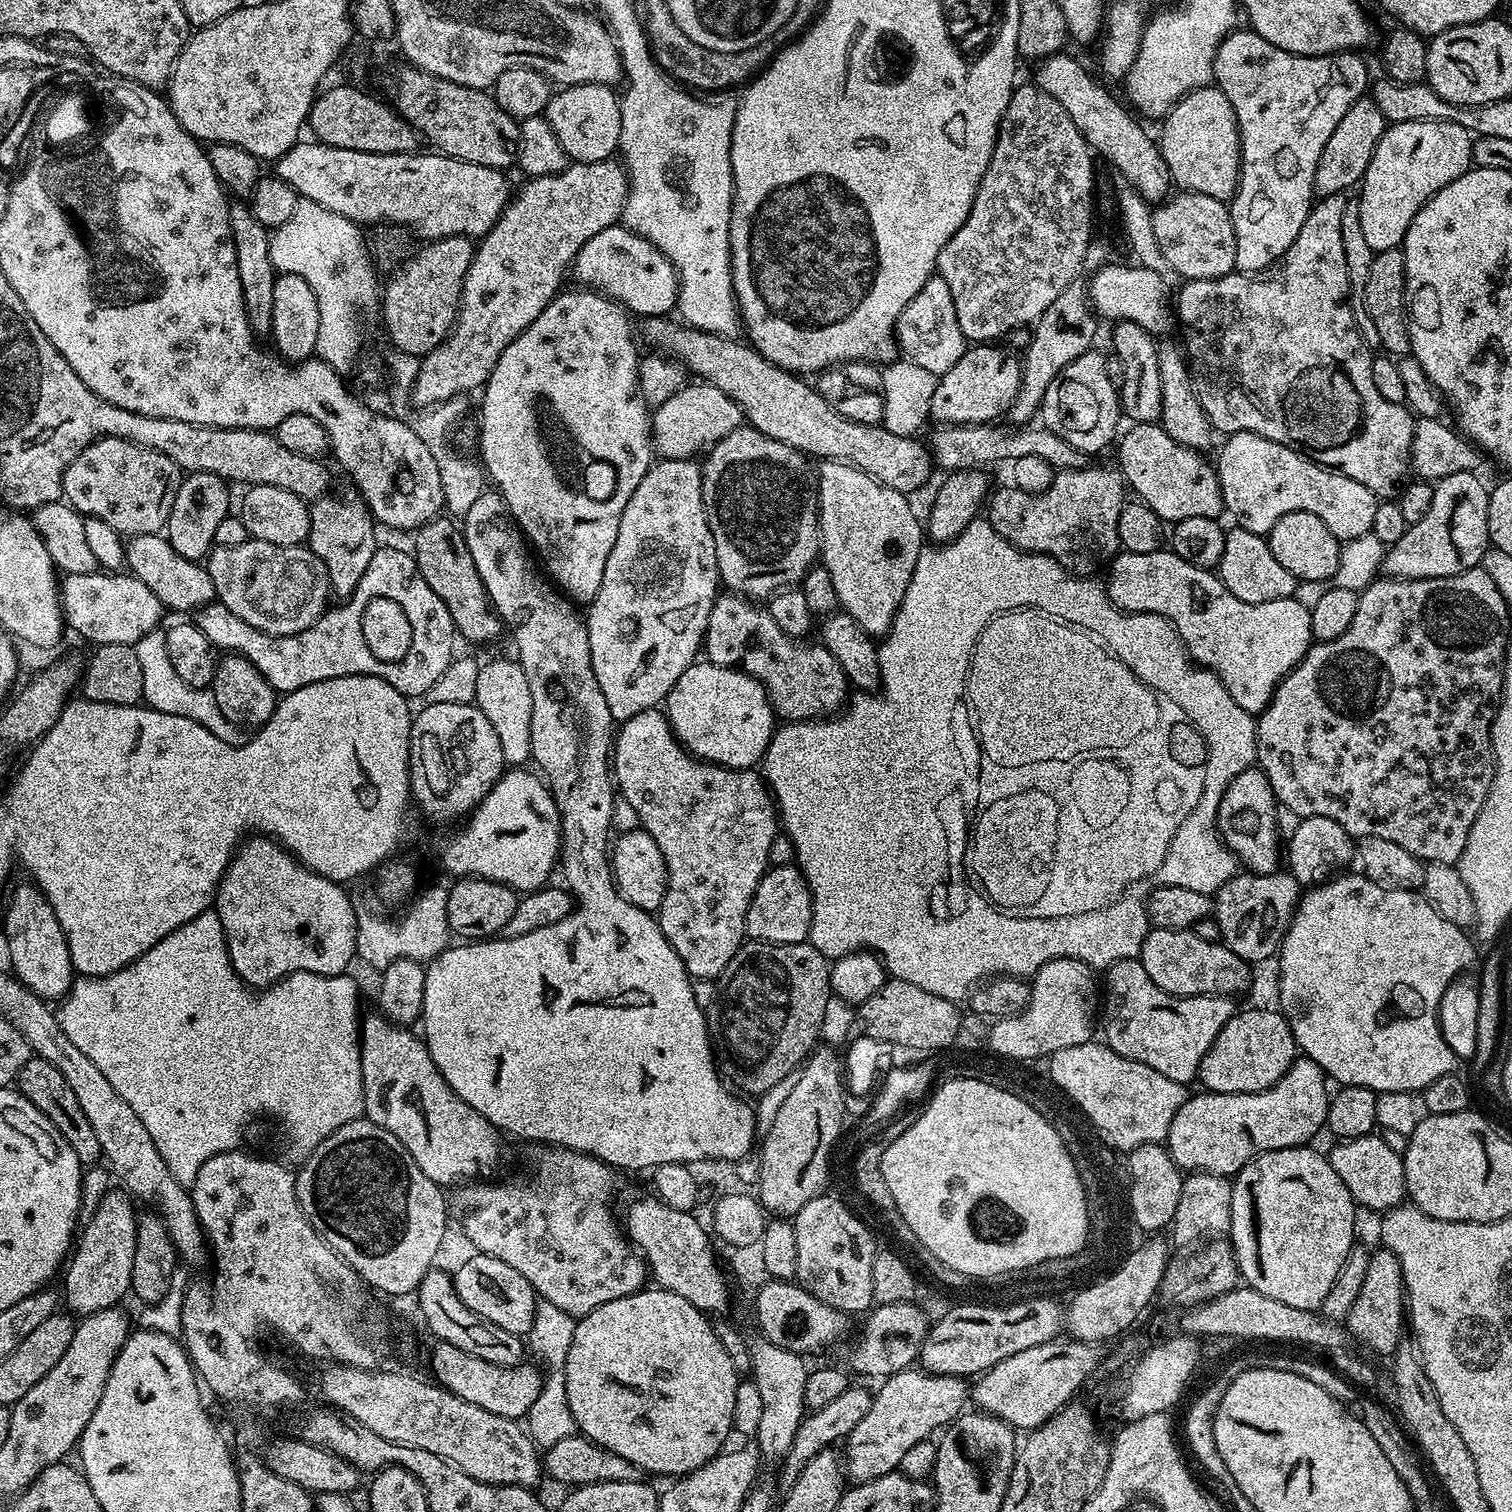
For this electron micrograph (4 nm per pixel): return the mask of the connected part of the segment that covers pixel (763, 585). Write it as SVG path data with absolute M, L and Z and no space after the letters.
M751 426L726 434L726 438L707 449L704 458L702 498L710 534L714 534L721 585L729 593L753 602L767 601L778 590L799 585L820 556L820 490L813 461L794 446L778 442Z

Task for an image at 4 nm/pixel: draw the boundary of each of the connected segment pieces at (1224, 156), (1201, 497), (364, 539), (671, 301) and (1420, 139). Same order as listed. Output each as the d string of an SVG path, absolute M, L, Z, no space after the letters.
M1209 86L1186 94L1163 117L1162 124L1164 129L1160 136L1158 132L1158 143L1162 158L1172 175L1173 185L1185 192L1197 192L1225 202L1231 201L1240 181L1240 131L1234 106L1230 106L1230 98L1226 98L1224 91Z
M1133 423L1128 433L1121 435L1118 440L1120 444L1120 461L1118 467L1124 483L1129 489L1136 491L1135 495L1144 501L1154 514L1158 514L1165 522L1175 522L1182 518L1210 518L1217 519L1224 512L1224 499L1220 489L1220 480L1216 476L1216 469L1207 455L1196 452L1192 448L1182 446L1166 434L1159 423L1138 424Z
M325 494L311 501L310 530L306 544L314 554L318 554L318 558L322 558L326 566L332 587L331 595L347 598L358 586L358 582L362 582L362 574L366 574L366 566L370 566L370 558L374 558L378 547L378 528L362 499L351 500L348 496L332 495Z
M620 222L606 230L598 230L598 234L578 250L570 276L576 279L577 285L609 296L636 318L668 316L675 309L680 293L680 279L670 258L666 258L658 246L637 232L631 232Z
M1423 120L1422 122L1389 123L1384 129L1382 138L1374 150L1374 158L1370 158L1370 166L1366 166L1366 174L1358 185L1360 217L1362 218L1362 235L1375 254L1382 250L1399 248L1404 243L1404 235L1418 210L1442 186L1454 182L1462 174L1473 167L1472 146L1474 140L1468 129L1458 126L1449 120Z

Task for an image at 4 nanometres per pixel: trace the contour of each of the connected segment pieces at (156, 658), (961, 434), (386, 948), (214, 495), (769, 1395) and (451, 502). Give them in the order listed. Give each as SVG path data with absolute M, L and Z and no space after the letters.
M163 631L146 634L134 647L138 654L138 662L142 666L143 703L147 707L162 714L178 714L178 718L194 718L194 722L206 726L206 730L210 730L214 738L222 738L222 742L227 744L245 743L245 733L237 724L226 719L222 710L218 710L218 702L211 690L186 686L186 682L178 678L178 673L174 671L174 665L170 662L170 654L166 654L166 638Z
M995 423L990 424L946 424L937 427L936 433L930 439L930 451L935 467L937 469L945 468L945 473L953 472L971 472L973 470L984 470L989 466L987 464L1000 464L1011 462L1018 458L1042 458L1049 464L1053 470L1063 470L1065 468L1086 468L1090 464L1089 453L1078 450L1078 446L1070 446L1066 438L1058 438L1049 428L1043 426L1007 426L1008 428L996 428Z
M432 886L419 892L405 905L406 910L396 921L384 918L372 910L359 907L356 914L355 946L358 960L374 968L376 972L384 971L386 966L400 957L426 964L437 958L449 947L452 931L446 916L448 888Z
M189 472L181 479L178 486L178 494L174 494L174 506L170 510L166 539L182 558L200 562L207 557L216 544L214 534L218 531L218 525L222 518L230 515L228 508L229 481L224 480L218 474L209 472Z
M748 1334L744 1341L750 1350L750 1378L758 1386L758 1394L762 1394L762 1414L758 1418L754 1441L765 1461L780 1462L790 1450L806 1415L804 1399L810 1368L809 1365L804 1365L805 1357L801 1353L774 1346L774 1342L764 1336Z
M456 396L453 400L447 400L441 404L433 404L425 407L416 417L410 420L410 425L415 434L430 446L430 450L436 455L438 462L438 474L442 478L442 492L444 494L444 506L447 515L452 518L462 518L466 510L486 491L486 473L475 459L467 460L460 452L455 452L448 443L452 440L452 427L459 422L467 410L467 399L464 396Z

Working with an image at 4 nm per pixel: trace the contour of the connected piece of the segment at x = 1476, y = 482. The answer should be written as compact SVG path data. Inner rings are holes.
M1476 472L1450 474L1450 478L1435 481L1434 498L1430 502L1430 510L1422 522L1409 524L1406 534L1398 538L1385 551L1382 572L1385 577L1398 580L1421 580L1422 578L1442 578L1453 576L1477 567L1483 561L1485 552L1489 551L1488 539L1488 498L1489 489L1479 480Z

